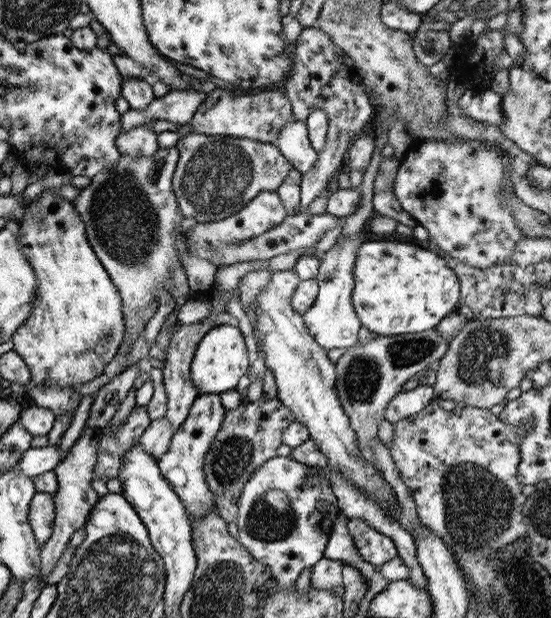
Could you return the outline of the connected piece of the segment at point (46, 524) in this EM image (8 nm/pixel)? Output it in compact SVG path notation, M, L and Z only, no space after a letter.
M46 492L33 494L27 518L31 526L30 530L39 546L43 545L52 534L53 510L53 497L50 494L46 494Z

